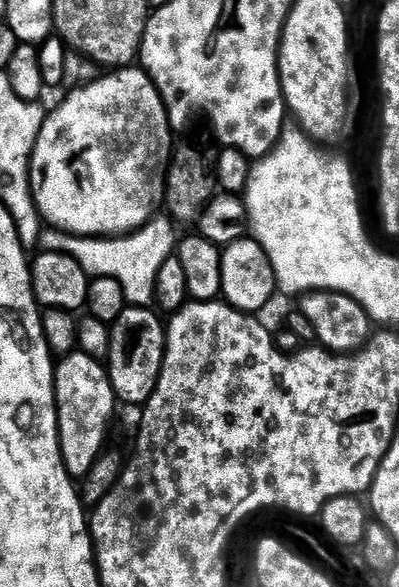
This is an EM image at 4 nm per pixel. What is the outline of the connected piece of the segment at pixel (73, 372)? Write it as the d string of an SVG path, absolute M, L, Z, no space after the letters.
M75 351L61 358L54 367L54 406L58 412L58 442L62 452L62 465L72 479L86 477L94 469L102 448L106 445L106 432L114 417L116 398L110 375L99 358Z

